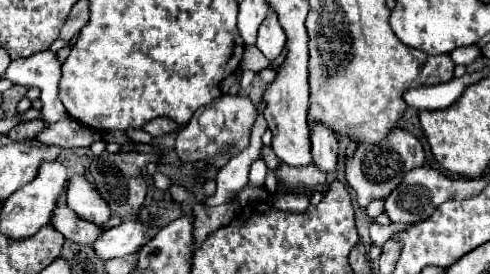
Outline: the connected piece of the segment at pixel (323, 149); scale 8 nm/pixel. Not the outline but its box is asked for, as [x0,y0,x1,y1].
[311,122,337,172]

